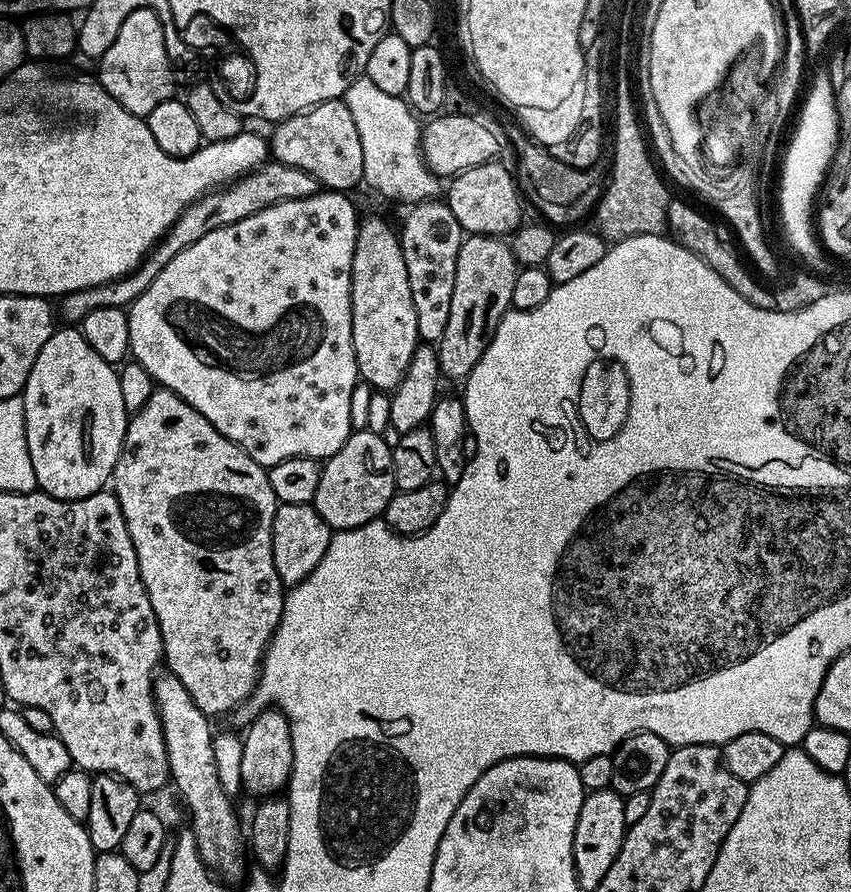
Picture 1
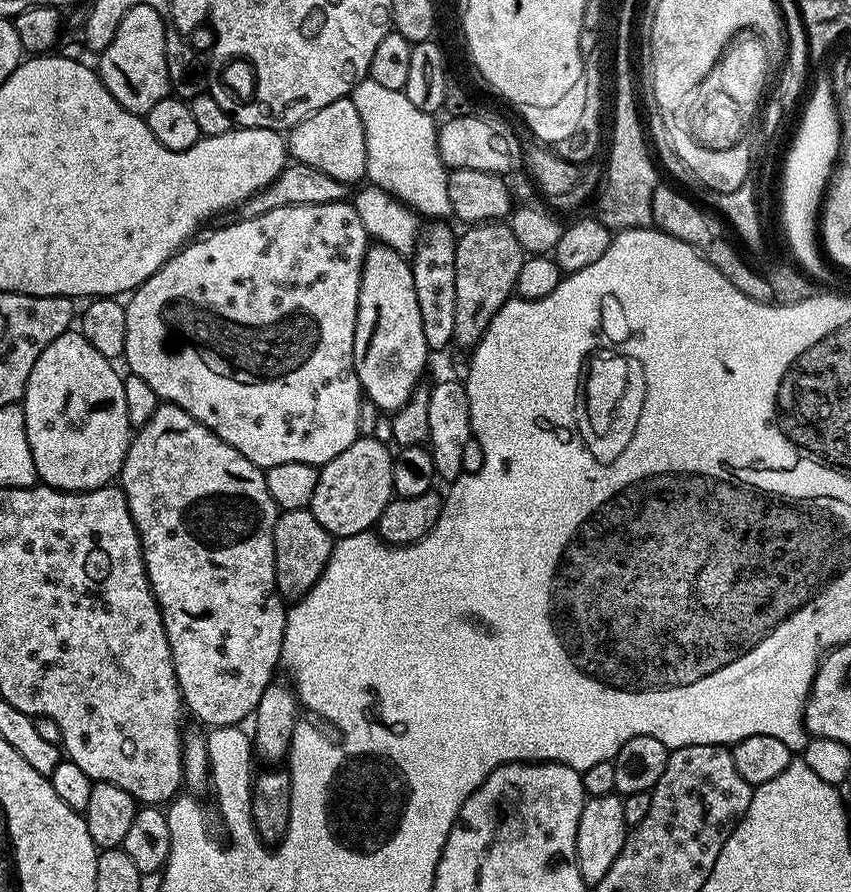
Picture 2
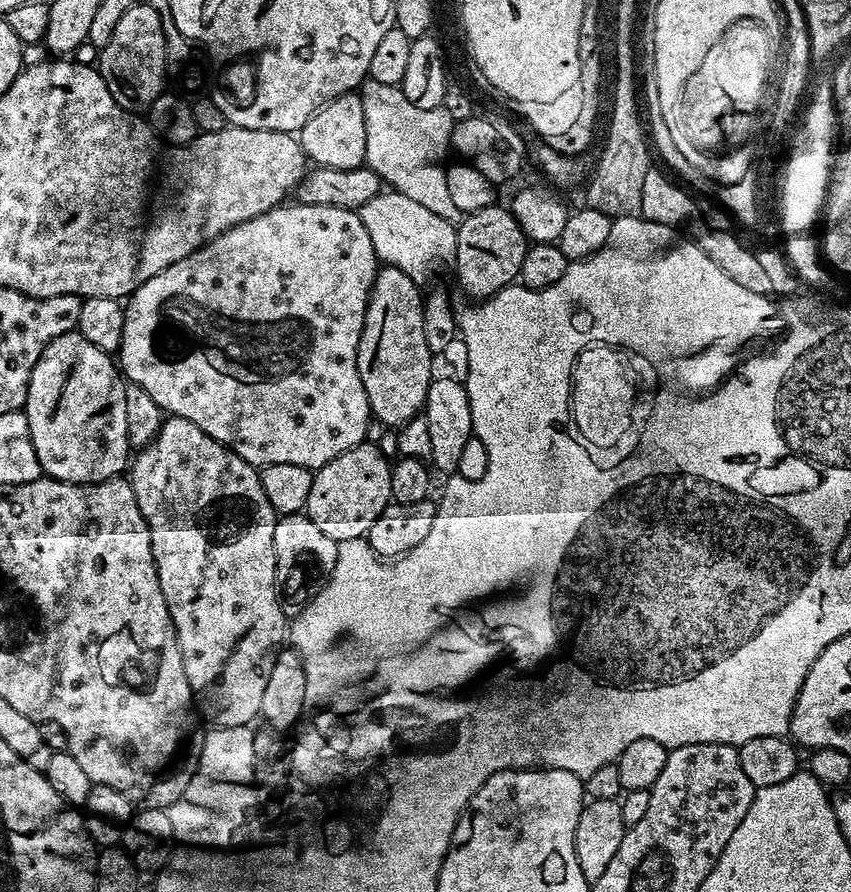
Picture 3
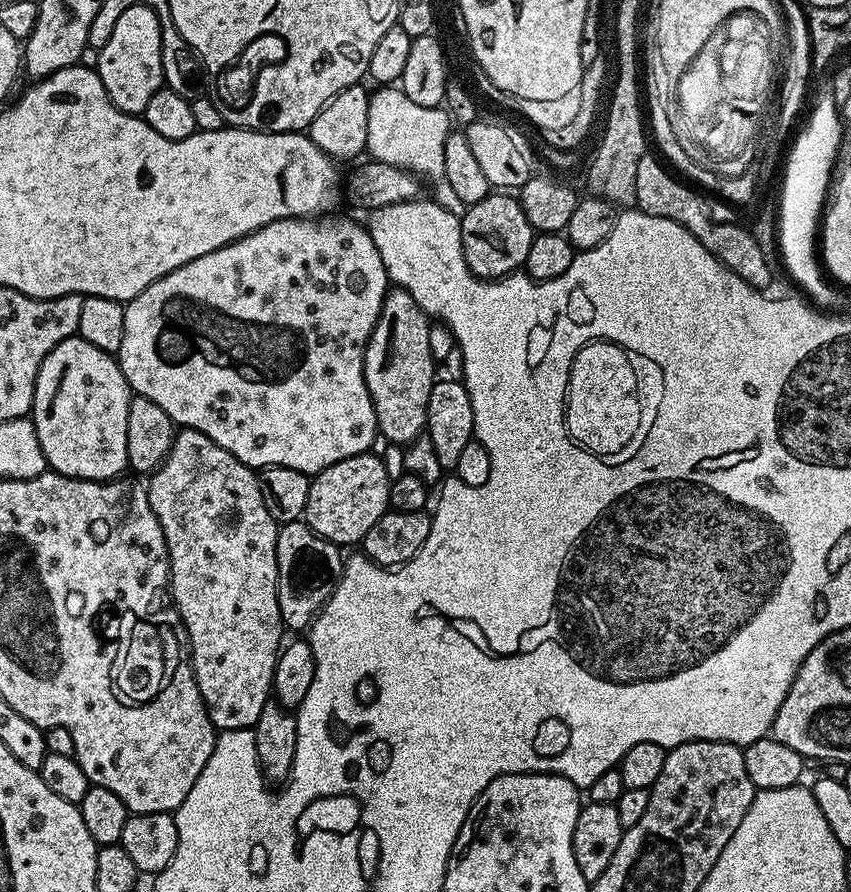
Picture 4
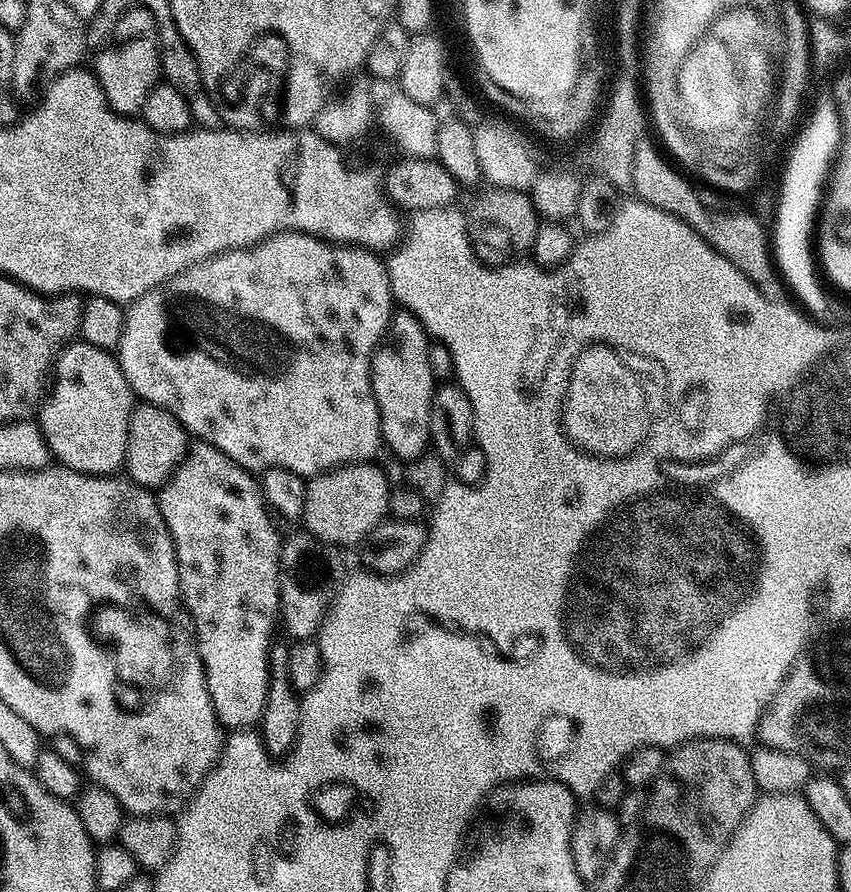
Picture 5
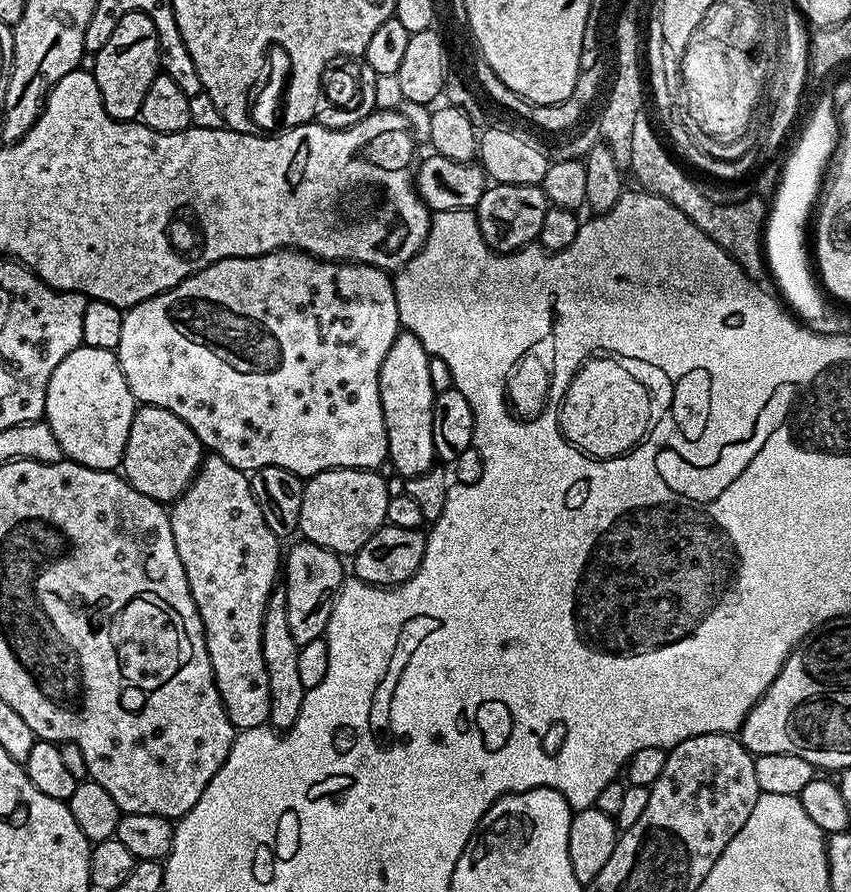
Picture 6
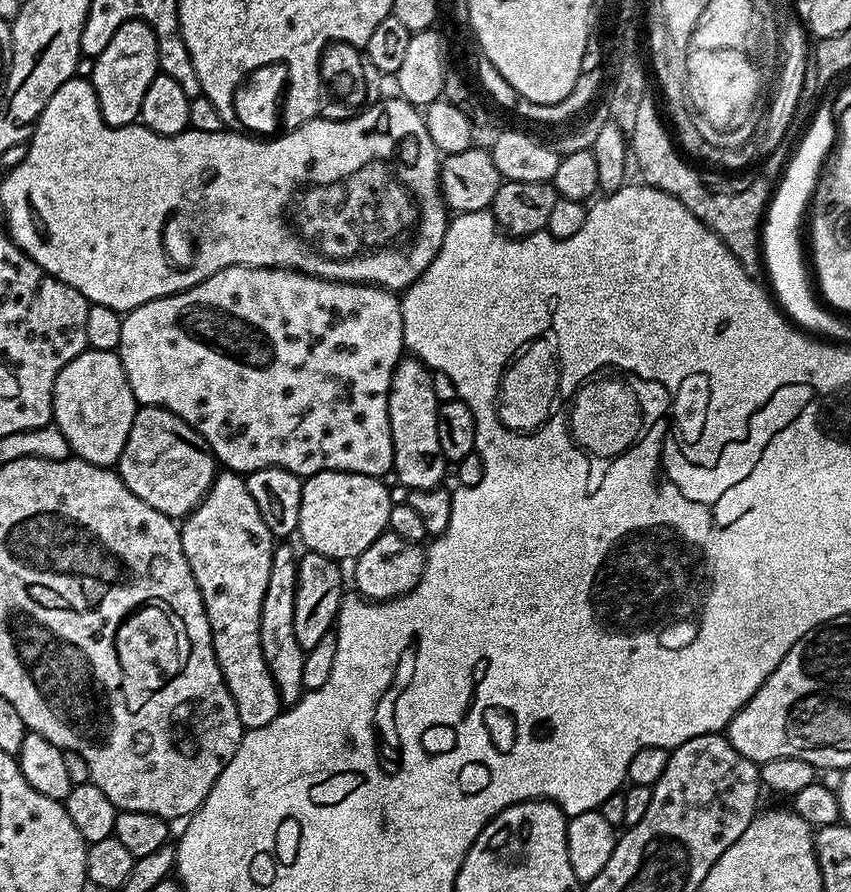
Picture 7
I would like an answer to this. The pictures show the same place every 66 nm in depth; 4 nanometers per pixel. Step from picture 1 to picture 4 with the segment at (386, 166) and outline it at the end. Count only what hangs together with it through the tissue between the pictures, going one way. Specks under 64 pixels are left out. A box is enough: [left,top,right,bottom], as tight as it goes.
[367,86,466,216]

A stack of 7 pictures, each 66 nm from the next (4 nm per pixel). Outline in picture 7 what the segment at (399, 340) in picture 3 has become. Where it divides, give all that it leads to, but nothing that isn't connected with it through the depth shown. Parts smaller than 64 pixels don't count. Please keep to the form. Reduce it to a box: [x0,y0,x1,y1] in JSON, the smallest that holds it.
[388,358,450,490]

